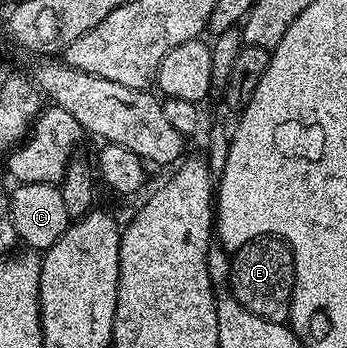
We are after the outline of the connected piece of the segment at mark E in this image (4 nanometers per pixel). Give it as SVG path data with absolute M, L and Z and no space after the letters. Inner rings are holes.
M261 237L235 250L233 257L236 258L232 261L230 292L236 296L238 303L242 303L246 311L262 319L287 322L288 312L292 306L294 280L292 250L288 248L288 245L278 237Z

